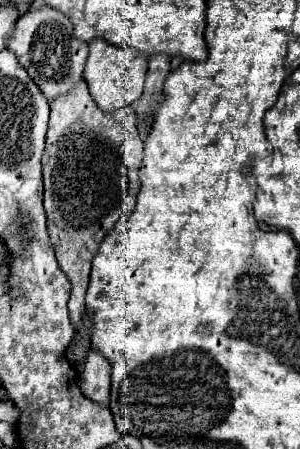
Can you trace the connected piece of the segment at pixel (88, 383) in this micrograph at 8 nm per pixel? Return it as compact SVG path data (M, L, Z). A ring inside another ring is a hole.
M89 348L85 370L79 374L81 392L99 404L109 404L109 386L111 386L111 364L105 356Z

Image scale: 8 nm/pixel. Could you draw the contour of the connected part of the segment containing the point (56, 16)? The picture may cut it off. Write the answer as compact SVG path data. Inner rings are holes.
M51 6L29 8L13 30L13 38L7 48L17 56L19 64L27 70L31 80L39 86L47 102L53 102L57 96L71 92L75 84L83 78L83 66L87 60L87 42L81 42L73 36L71 20Z

